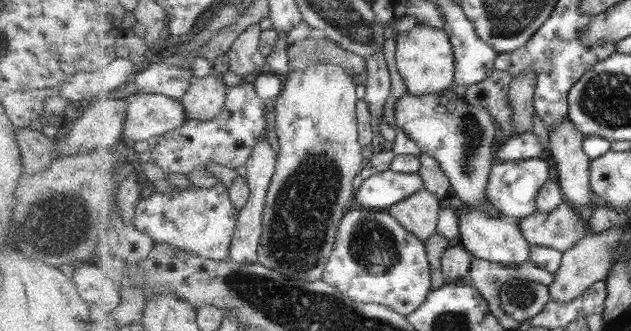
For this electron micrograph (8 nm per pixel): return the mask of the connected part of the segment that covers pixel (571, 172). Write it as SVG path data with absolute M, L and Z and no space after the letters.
M569 119L556 128L549 130L549 145L550 151L548 155L551 156L557 165L557 173L560 188L562 189L565 201L568 204L576 207L592 207L592 211L599 204L597 201L592 203L592 195L595 194L593 187L591 187L591 161L590 156L586 154L583 148L585 136L576 129L576 127L569 121Z

